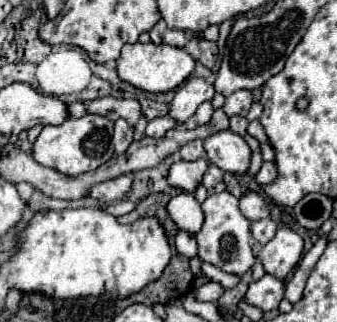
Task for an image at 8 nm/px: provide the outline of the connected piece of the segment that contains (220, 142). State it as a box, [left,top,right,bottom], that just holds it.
[204,130,250,174]

